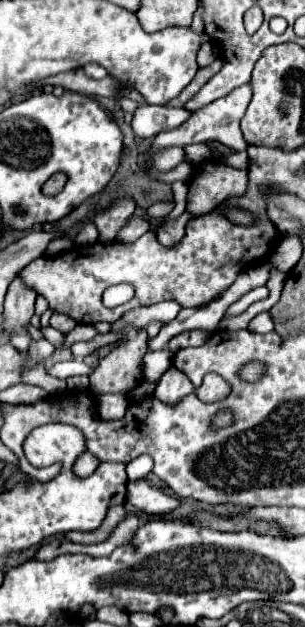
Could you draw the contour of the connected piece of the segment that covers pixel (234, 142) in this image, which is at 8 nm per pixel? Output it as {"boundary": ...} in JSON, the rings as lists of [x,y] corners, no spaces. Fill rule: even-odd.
{"boundary":[[[249,84],[239,86],[239,88],[231,90],[227,96],[217,98],[217,100],[213,100],[211,104],[207,104],[207,106],[203,106],[203,108],[199,108],[199,110],[193,110],[191,116],[189,116],[189,120],[187,120],[187,124],[181,124],[181,128],[173,128],[171,132],[159,132],[159,134],[153,138],[151,150],[147,152],[147,168],[149,168],[149,174],[151,174],[153,178],[161,180],[161,182],[167,182],[167,184],[171,184],[171,182],[175,182],[175,180],[185,180],[185,182],[187,182],[187,180],[193,176],[193,172],[187,172],[187,168],[175,168],[173,172],[167,172],[167,174],[161,174],[161,172],[153,170],[153,166],[151,166],[151,156],[153,156],[153,152],[155,152],[157,148],[165,148],[165,146],[181,146],[181,148],[183,148],[183,146],[187,146],[187,144],[199,144],[199,142],[221,142],[221,144],[225,144],[225,146],[229,146],[229,148],[233,148],[233,150],[237,150],[237,152],[247,150],[247,142],[245,142],[243,136],[241,136],[239,122],[241,122],[245,110],[247,110],[249,100],[251,100],[251,88],[249,88]]]}

